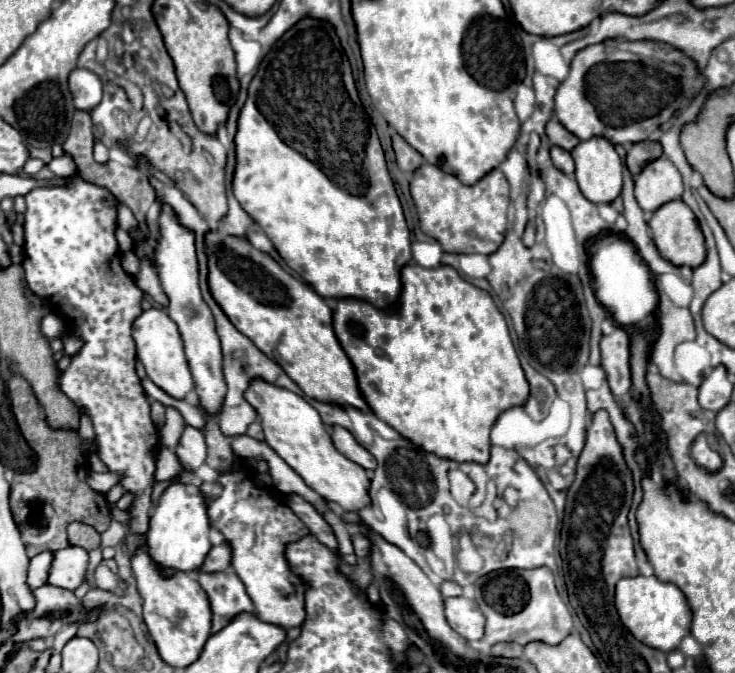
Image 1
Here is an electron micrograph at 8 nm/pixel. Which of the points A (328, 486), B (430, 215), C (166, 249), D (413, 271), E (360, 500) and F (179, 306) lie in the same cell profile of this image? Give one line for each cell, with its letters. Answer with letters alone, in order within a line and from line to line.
A E
B
C F
D

